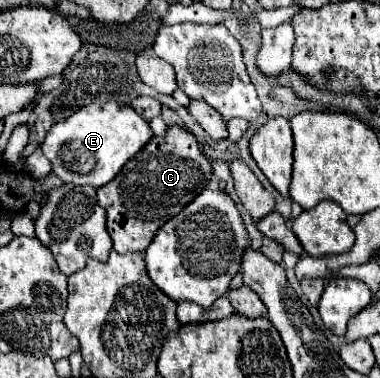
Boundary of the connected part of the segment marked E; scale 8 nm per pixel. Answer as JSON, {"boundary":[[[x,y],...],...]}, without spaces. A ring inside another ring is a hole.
{"boundary":[[[107,101],[81,107],[71,117],[57,121],[49,129],[41,149],[53,165],[53,173],[61,177],[61,181],[75,185],[87,183],[99,189],[109,183],[151,137],[153,131],[149,123],[141,119],[131,105]]]}

